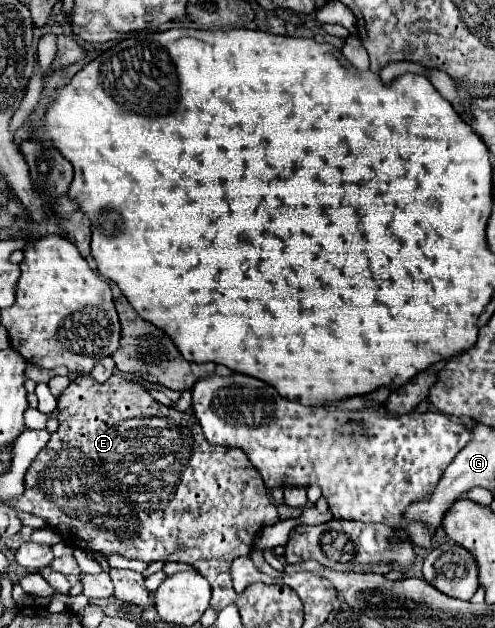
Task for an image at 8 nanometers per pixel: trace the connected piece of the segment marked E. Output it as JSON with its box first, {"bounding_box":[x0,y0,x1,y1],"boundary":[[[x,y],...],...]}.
{"bounding_box":[16,374,280,610],"boundary":[[[112,374],[104,384],[92,380],[92,376],[78,376],[70,382],[70,386],[62,392],[62,396],[58,398],[58,430],[52,434],[52,438],[48,440],[48,444],[38,452],[38,456],[34,458],[34,462],[30,464],[26,478],[24,478],[24,494],[16,500],[16,506],[24,512],[30,512],[34,516],[44,518],[60,536],[64,542],[68,542],[74,548],[82,548],[82,550],[94,550],[100,554],[120,554],[124,558],[136,558],[142,562],[154,562],[154,560],[174,560],[174,562],[186,562],[190,566],[194,566],[212,586],[212,602],[210,606],[214,606],[216,610],[224,608],[224,604],[234,602],[238,596],[232,588],[232,578],[230,578],[230,566],[232,560],[238,556],[248,556],[256,536],[262,532],[264,526],[272,526],[280,520],[276,506],[268,500],[268,492],[264,488],[262,476],[256,472],[254,468],[254,482],[252,482],[252,464],[250,460],[244,456],[244,452],[240,452],[238,448],[220,448],[220,446],[212,446],[208,444],[208,440],[202,434],[202,428],[196,420],[194,414],[188,412],[178,412],[174,406],[170,406],[168,410],[164,406],[160,406],[158,402],[138,402],[138,396],[146,396],[146,390],[130,380],[120,380],[118,374]]]}

